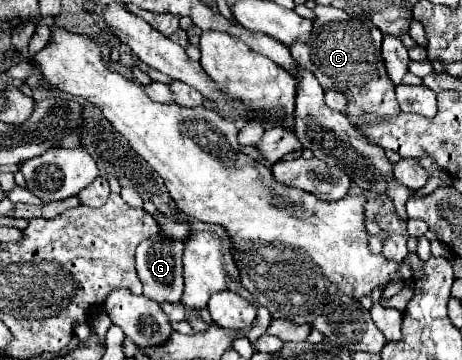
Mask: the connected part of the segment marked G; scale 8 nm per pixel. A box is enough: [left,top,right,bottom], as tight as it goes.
[137,240,185,302]

